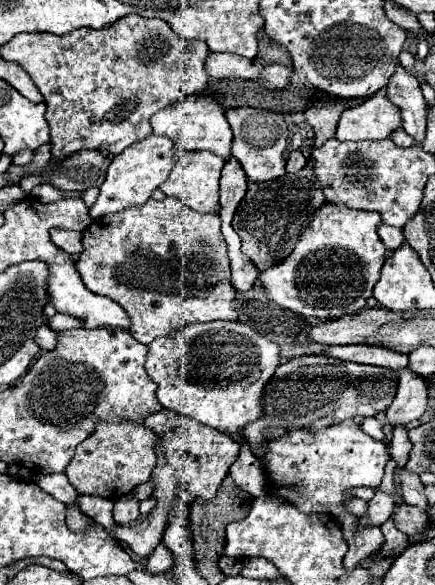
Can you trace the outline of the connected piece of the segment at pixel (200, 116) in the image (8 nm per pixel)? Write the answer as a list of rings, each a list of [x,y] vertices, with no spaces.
[[[185,96],[183,100],[175,102],[173,106],[157,112],[151,118],[153,124],[153,132],[159,136],[167,136],[175,142],[175,148],[183,148],[183,150],[209,150],[217,156],[221,156],[223,160],[227,160],[231,156],[229,148],[231,148],[231,128],[229,122],[225,118],[225,110],[207,96]]]

